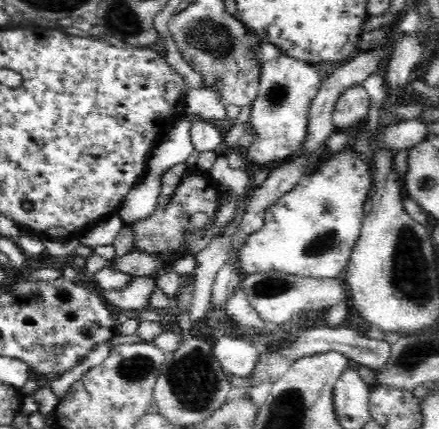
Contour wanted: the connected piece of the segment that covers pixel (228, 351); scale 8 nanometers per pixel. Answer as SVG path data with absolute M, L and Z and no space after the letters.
M231 335L212 340L213 353L226 373L250 377L257 370L260 352L250 342Z

